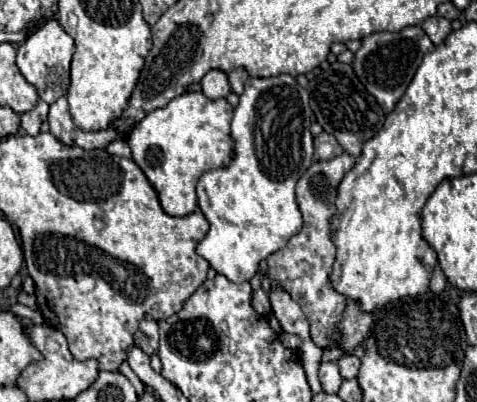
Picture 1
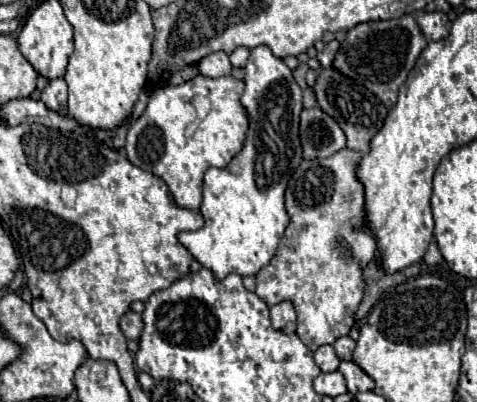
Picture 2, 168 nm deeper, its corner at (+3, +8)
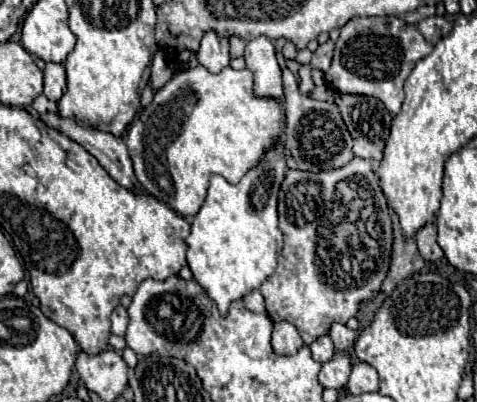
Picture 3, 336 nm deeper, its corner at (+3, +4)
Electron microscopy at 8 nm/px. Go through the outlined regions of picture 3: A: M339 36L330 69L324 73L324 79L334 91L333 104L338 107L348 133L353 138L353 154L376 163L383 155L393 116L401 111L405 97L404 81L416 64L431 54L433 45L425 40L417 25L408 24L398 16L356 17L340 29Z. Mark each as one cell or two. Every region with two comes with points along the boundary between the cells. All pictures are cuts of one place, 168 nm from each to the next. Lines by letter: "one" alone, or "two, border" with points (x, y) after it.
A: two, border (334, 91), (360, 93), (376, 97), (392, 116)

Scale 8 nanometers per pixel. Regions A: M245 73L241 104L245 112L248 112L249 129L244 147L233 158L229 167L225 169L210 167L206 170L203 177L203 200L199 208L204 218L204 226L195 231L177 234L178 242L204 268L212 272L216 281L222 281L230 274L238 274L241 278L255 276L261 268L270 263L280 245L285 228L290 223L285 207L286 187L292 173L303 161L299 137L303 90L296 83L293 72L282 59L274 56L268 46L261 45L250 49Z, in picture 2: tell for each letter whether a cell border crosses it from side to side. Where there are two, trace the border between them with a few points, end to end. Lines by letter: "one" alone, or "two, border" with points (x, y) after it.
A: one

